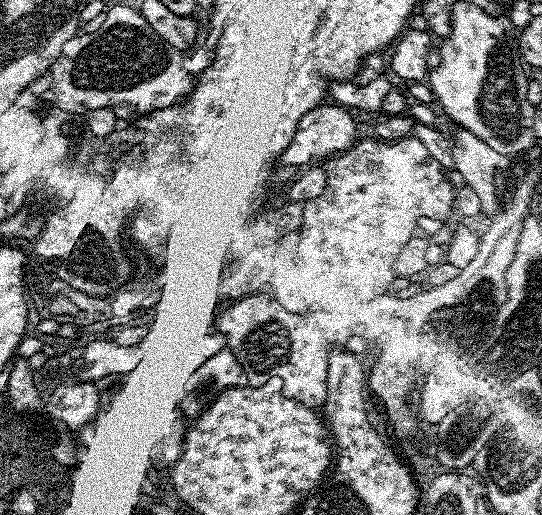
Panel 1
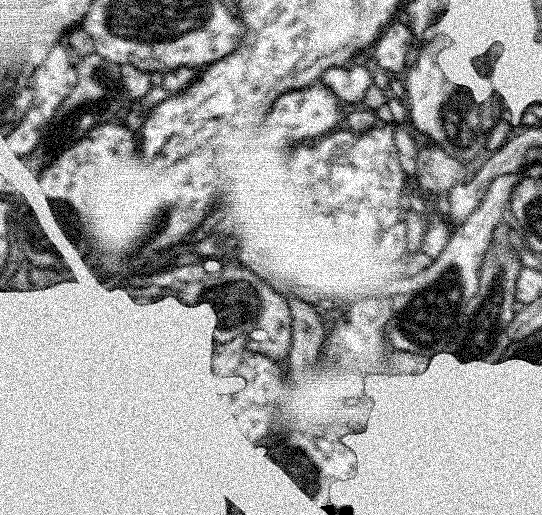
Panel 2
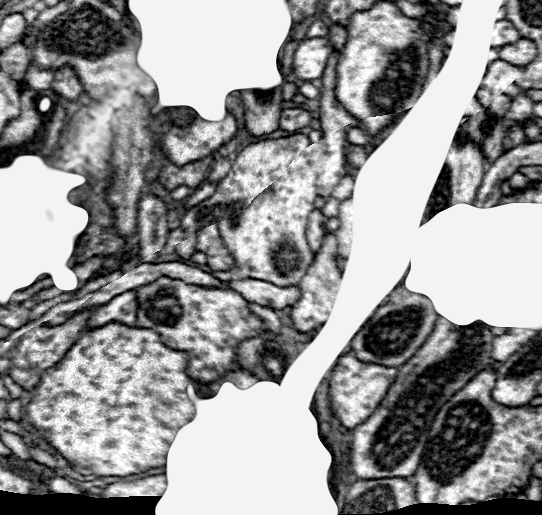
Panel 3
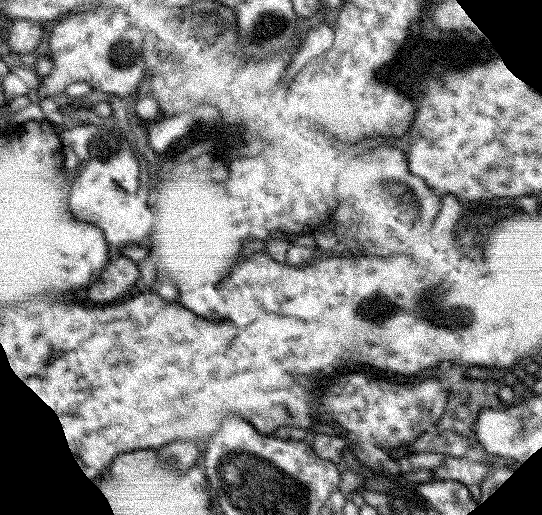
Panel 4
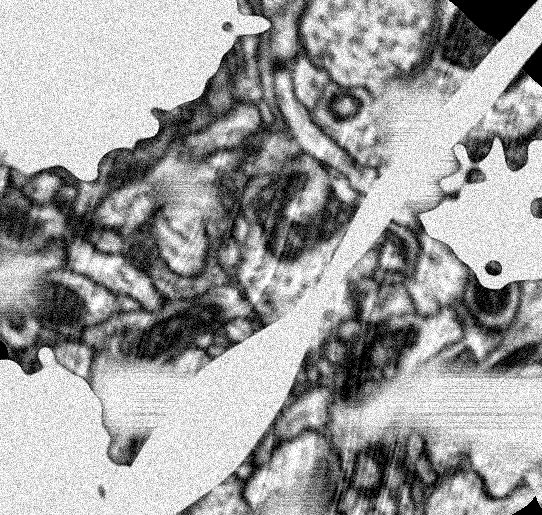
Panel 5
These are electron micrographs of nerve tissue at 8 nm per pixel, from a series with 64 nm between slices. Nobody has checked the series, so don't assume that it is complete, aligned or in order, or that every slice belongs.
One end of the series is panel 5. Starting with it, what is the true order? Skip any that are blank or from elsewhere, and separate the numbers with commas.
5, 3, 1, 2, 4

